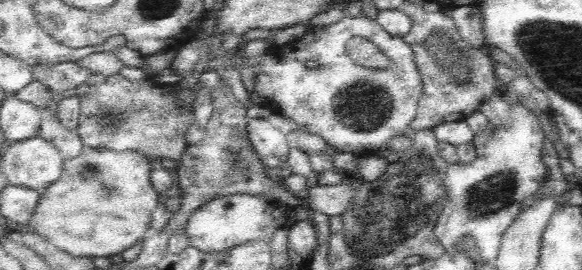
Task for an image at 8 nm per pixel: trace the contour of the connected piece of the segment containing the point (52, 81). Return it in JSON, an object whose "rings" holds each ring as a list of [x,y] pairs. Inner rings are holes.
{"rings":[[[78,62],[38,63],[32,67],[33,80],[48,87],[51,93],[67,93],[81,84],[86,84],[91,71]]]}

